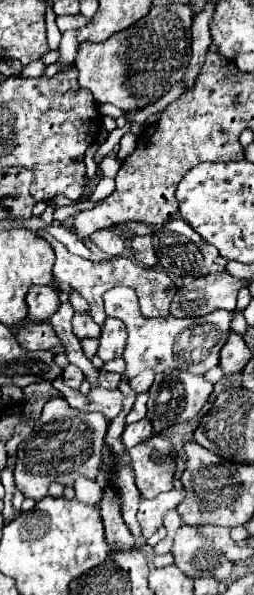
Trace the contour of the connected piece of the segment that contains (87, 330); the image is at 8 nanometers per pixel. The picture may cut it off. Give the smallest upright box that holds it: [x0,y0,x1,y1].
[73,314,101,340]

